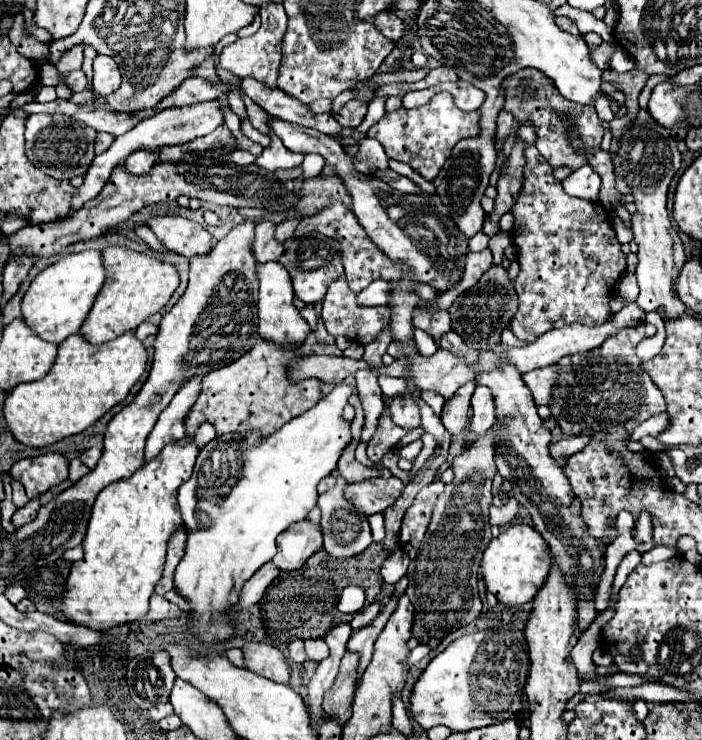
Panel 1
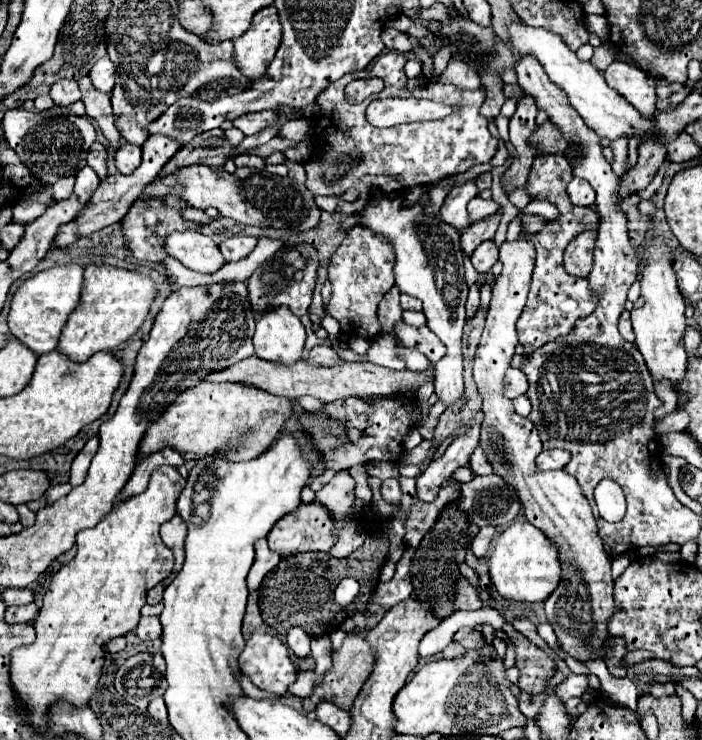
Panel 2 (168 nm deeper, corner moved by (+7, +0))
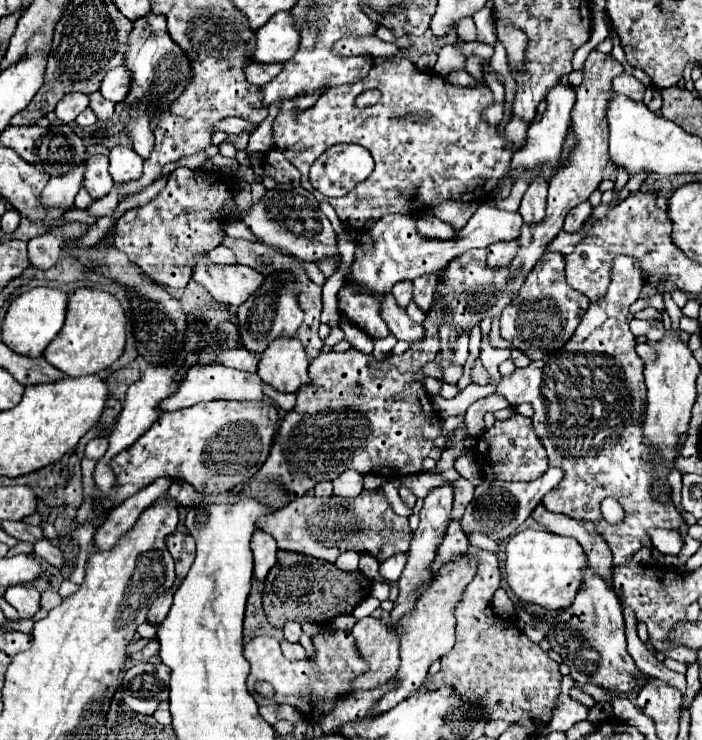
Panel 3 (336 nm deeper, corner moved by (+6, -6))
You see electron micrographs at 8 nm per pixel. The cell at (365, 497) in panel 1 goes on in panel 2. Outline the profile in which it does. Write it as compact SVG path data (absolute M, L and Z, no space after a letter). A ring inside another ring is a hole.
M397 478L385 480L383 486L381 486L381 494L383 494L385 500L397 504L397 502L401 500L401 486L399 486L399 480L397 480Z

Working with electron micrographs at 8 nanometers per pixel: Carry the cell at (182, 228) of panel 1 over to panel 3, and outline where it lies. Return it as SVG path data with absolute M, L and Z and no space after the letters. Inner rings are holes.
M196 252L192 260L192 280L202 284L212 294L212 298L222 304L240 306L262 284L264 278L250 266L214 264L208 254L202 252Z

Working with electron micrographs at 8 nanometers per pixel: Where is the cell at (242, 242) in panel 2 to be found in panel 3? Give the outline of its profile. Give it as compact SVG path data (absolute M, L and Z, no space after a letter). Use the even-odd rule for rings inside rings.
M224 244L216 246L208 254L210 254L210 260L212 262L218 262L218 264L236 264L236 254L230 248L226 248Z

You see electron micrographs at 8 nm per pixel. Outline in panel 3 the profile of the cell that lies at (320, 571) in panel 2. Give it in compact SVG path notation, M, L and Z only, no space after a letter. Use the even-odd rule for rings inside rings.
M280 550L276 566L270 570L264 582L262 604L268 622L278 630L282 630L284 624L290 620L296 620L300 624L330 624L334 618L342 614L352 614L352 610L370 596L370 590L372 580L358 570L344 572L330 562Z

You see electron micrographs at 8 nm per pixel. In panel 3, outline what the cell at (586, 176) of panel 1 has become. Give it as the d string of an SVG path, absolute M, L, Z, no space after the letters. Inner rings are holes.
M586 200L578 206L574 206L568 216L566 216L566 222L564 222L564 230L566 232L574 232L578 230L578 226L582 226L582 222L586 222L586 218L592 214L592 204Z

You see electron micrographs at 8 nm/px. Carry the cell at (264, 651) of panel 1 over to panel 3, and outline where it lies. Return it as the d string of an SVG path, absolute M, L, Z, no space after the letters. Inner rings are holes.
M332 632L330 636L316 636L312 638L316 656L304 662L290 662L282 656L280 642L270 636L252 638L244 646L244 658L250 662L250 676L248 676L248 690L258 700L258 704L290 704L298 708L304 718L320 718L334 706L334 702L348 694L350 680L354 680L362 670L366 670L366 662L358 658L358 650L354 650L354 638L348 632ZM256 682L268 682L274 688L272 698L264 698L254 690Z

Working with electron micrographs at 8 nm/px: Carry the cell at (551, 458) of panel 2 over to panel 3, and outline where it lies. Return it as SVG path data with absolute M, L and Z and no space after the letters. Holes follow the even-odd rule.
M548 468L540 478L532 482L488 482L484 480L474 494L474 500L466 506L466 512L460 520L460 526L466 534L470 532L482 532L492 540L504 540L512 536L522 522L530 516L530 512L542 502L544 494L548 494L552 488L556 488L562 480L560 468Z

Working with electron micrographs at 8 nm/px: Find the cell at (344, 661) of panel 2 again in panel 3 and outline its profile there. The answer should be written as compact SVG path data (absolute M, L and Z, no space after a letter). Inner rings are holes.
M372 616L360 618L352 628L352 636L362 660L368 660L368 670L352 680L350 690L374 690L398 670L398 638L394 638L386 624Z

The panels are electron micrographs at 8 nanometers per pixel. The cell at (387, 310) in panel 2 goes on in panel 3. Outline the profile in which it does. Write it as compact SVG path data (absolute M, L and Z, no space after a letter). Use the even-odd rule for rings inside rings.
M400 282L398 286L394 286L392 296L396 298L400 308L406 308L410 304L410 300L412 300L412 282Z

